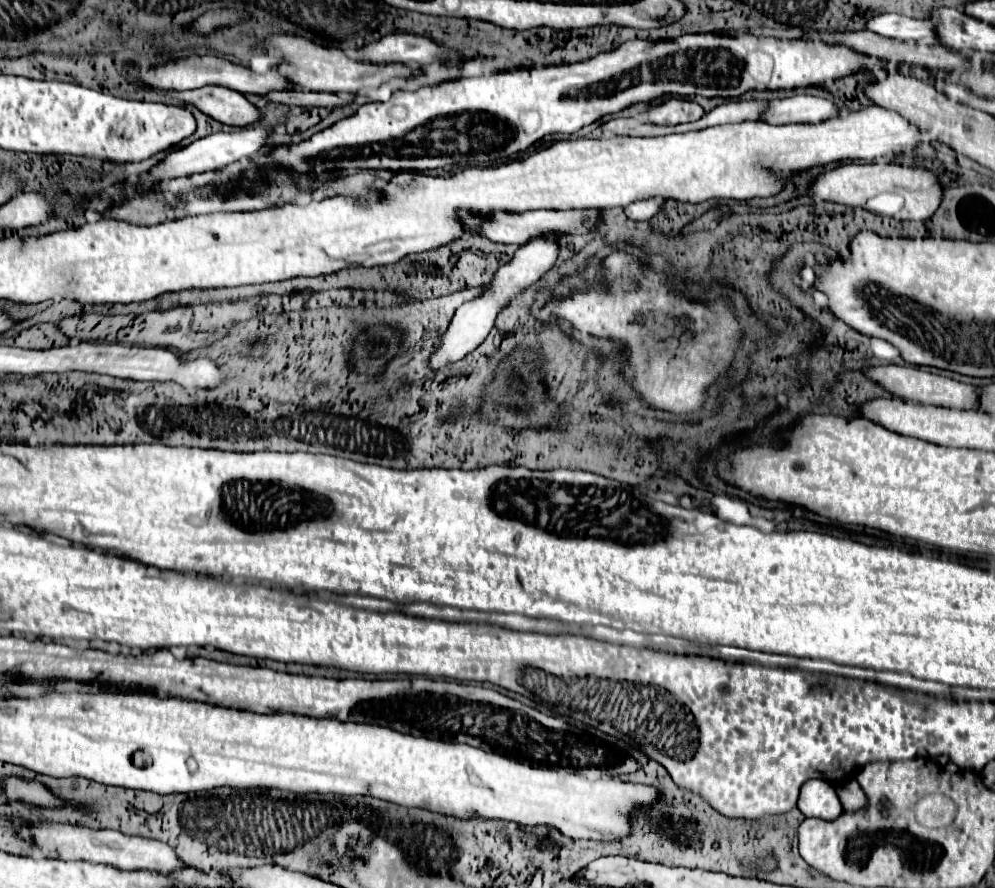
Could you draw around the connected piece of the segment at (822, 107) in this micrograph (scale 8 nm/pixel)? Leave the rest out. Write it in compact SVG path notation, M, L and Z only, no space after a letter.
M793 95L787 99L769 101L765 123L785 125L785 123L821 123L839 115L839 107L823 97Z

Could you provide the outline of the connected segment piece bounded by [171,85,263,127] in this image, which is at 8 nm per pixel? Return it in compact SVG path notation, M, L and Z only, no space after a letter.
M207 85L193 91L171 91L173 97L179 101L191 103L197 109L201 109L205 115L233 127L247 127L255 121L263 119L261 109L257 109L253 103L249 103L243 93L237 93L227 87L215 87Z

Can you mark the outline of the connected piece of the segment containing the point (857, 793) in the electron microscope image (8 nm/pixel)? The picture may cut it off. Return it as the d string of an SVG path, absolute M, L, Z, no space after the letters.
M849 781L841 787L837 787L837 797L841 799L841 807L847 811L853 811L853 809L861 809L867 799L865 799L865 793L861 791L861 787L857 787L857 781Z

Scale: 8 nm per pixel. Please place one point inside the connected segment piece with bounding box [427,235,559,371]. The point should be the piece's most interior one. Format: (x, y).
(473, 321)

